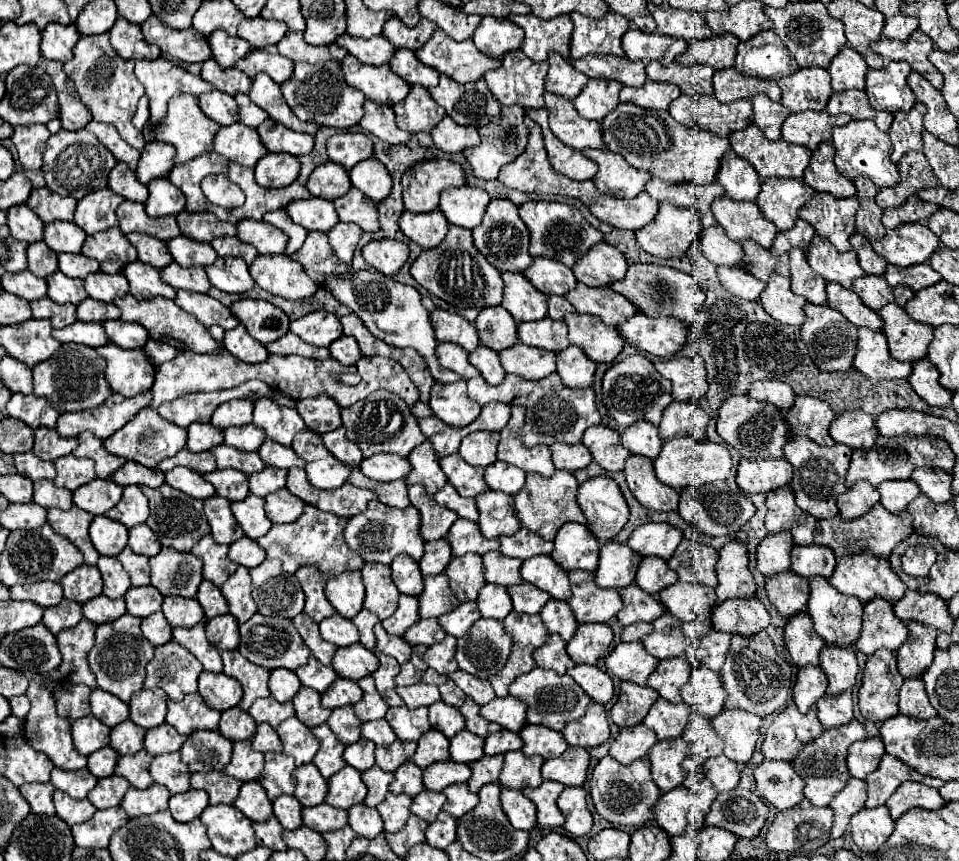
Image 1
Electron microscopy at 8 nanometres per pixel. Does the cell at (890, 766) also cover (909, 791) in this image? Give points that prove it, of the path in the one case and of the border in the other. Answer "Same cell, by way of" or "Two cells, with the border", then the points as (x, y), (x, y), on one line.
Two cells, with the border (885, 805), (889, 797), (905, 781), (921, 782), (939, 790)

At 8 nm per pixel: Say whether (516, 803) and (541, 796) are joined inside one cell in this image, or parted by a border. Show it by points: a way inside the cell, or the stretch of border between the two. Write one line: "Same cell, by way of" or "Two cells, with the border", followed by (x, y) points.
Two cells, with the border (522, 790), (523, 795), (525, 795), (526, 798), (529, 798), (530, 802), (533, 802), (534, 806), (536, 806), (538, 824)

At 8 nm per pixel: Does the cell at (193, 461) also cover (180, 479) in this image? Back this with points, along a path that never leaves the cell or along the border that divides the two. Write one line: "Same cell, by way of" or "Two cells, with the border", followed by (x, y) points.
Two cells, with the border (164, 474), (172, 471), (175, 467), (183, 466), (193, 469), (193, 471), (197, 471), (197, 473), (203, 476)

